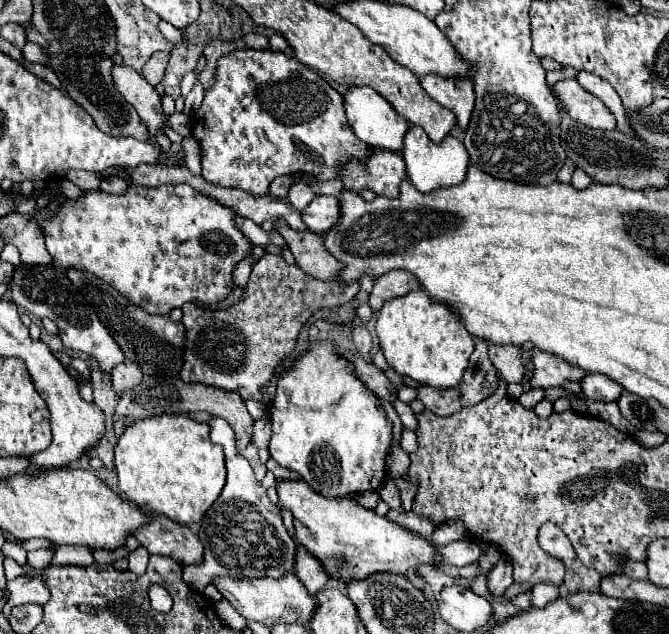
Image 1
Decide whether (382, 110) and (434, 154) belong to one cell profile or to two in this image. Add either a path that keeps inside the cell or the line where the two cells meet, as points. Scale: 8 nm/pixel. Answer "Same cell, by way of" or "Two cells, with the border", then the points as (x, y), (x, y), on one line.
Two cells, with the border (399, 152), (399, 150), (402, 149), (403, 138), (406, 134), (406, 131), (409, 129), (409, 126)

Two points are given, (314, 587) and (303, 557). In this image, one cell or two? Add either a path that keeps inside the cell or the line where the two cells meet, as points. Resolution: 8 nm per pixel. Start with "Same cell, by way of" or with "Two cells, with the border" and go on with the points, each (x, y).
Same cell, by way of (311, 572)

